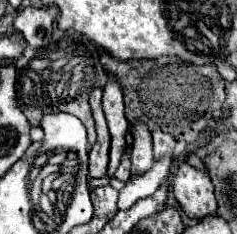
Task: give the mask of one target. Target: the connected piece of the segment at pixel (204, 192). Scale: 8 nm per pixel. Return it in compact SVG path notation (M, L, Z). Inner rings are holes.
M179 164L171 180L173 196L189 218L205 218L215 214L217 200L207 170L197 170L191 164Z

